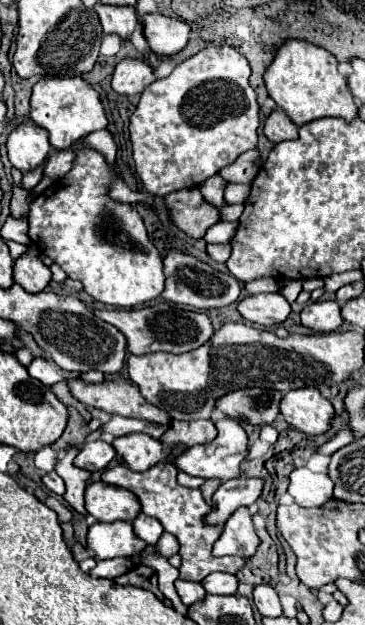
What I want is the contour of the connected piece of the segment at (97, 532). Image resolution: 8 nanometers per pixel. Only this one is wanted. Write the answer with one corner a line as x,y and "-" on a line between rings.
97,522
87,532
87,548
99,560
111,558
131,558
145,550
143,540
135,538
131,522

